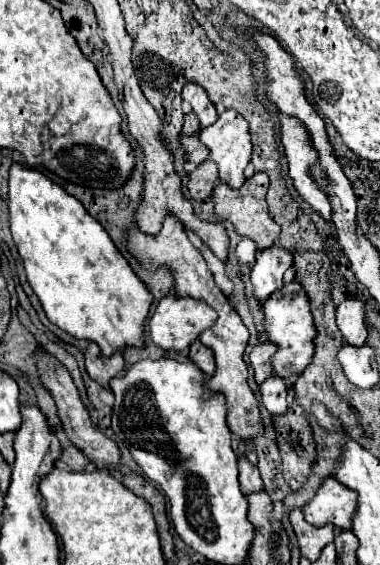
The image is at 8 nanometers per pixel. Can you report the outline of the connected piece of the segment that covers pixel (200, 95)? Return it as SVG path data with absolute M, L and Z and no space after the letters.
M189 82L183 86L183 100L189 100L193 106L193 112L199 116L201 126L211 126L217 120L217 110L215 104L211 102L207 90L195 82Z

